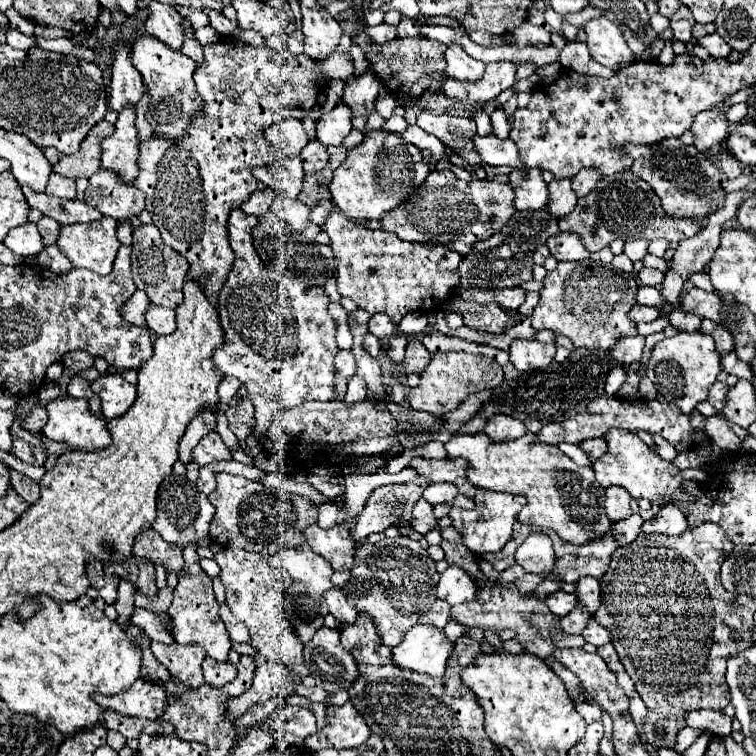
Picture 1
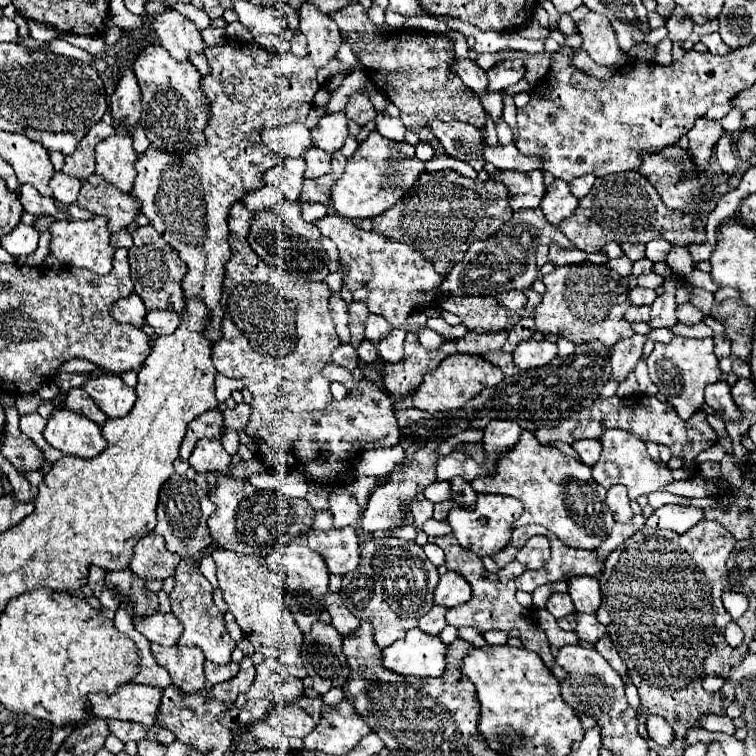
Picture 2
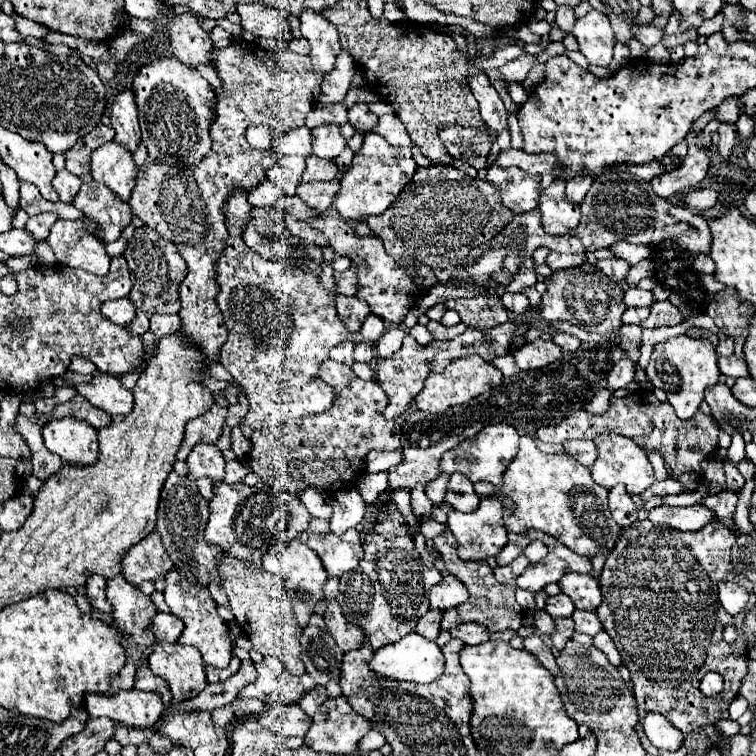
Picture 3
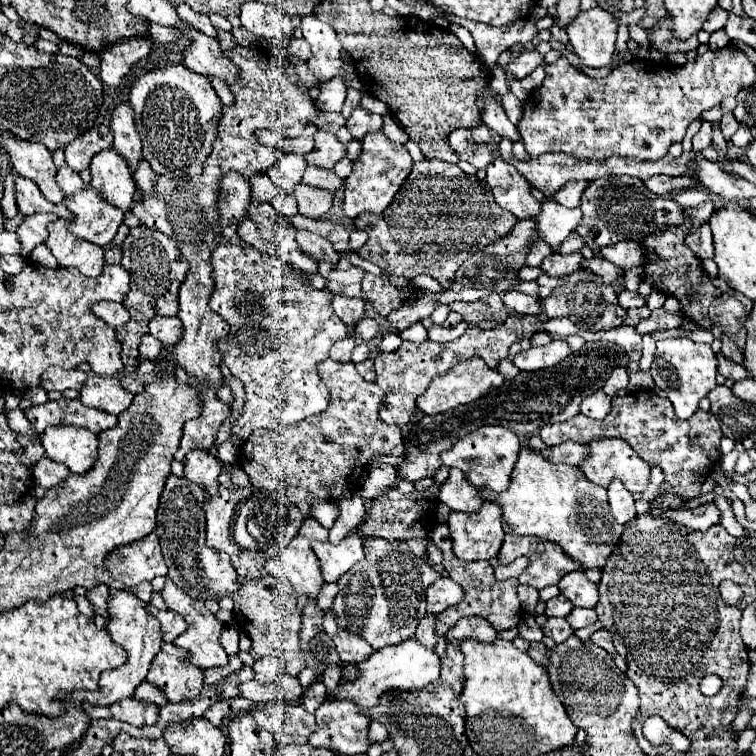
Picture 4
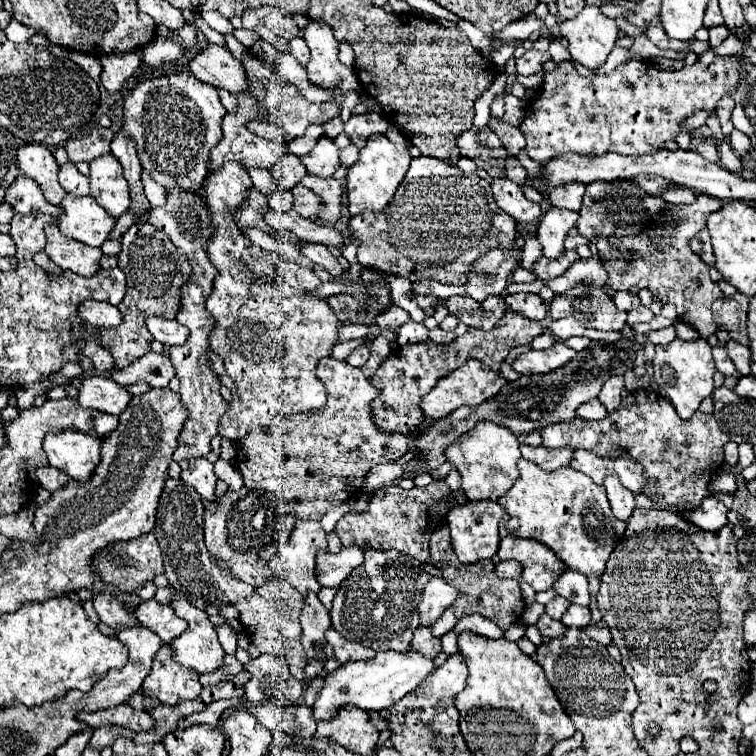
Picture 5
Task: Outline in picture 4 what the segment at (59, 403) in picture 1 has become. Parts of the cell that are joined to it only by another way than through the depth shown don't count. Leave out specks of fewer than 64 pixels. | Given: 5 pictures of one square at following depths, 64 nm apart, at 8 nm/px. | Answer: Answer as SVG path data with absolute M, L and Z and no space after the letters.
M68 424L50 426L42 434L42 446L48 458L66 464L76 474L84 474L98 460L98 438L86 428Z

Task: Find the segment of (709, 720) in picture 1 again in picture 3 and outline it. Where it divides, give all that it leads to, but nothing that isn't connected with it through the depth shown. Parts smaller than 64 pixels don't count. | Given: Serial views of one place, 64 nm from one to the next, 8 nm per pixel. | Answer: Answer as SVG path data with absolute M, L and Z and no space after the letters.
M718 720L718 722L714 724L714 728L720 730L724 736L736 736L736 734L740 732L738 722L734 722L734 720Z

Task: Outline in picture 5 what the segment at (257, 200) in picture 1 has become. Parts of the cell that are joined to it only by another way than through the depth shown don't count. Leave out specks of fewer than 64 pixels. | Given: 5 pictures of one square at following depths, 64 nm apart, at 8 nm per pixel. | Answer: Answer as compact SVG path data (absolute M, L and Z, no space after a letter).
M252 168L248 170L250 178L252 178L252 184L254 188L264 194L264 196L270 196L274 190L276 190L276 182L272 180L272 172L270 170L262 170L262 168Z

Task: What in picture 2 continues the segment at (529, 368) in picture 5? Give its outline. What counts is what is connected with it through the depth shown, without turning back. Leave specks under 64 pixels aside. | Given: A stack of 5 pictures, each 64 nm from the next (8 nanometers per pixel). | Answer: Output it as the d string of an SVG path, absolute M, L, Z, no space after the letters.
M526 340L516 346L516 350L512 352L512 358L520 370L528 370L528 368L540 368L548 364L552 358L556 358L556 354L558 354L558 348L554 342Z

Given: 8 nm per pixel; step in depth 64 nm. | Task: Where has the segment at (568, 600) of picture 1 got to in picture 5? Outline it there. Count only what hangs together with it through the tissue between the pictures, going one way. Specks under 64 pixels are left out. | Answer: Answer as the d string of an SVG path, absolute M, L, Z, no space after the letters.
M556 596L552 602L546 604L546 614L552 616L554 620L560 620L564 616L564 612L568 610L568 606L570 606L568 600L564 600L562 596Z

